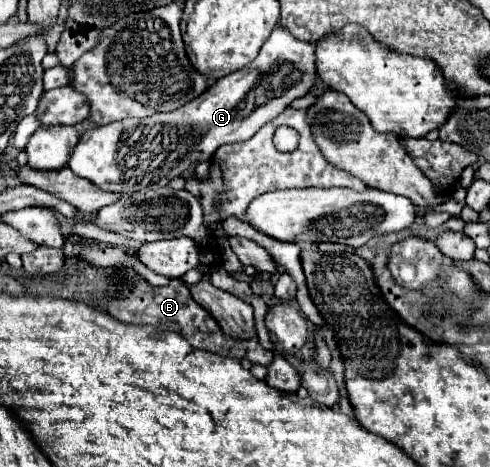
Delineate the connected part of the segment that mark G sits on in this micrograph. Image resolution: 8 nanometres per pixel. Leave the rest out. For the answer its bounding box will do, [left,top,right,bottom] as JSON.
[68,24,314,194]

